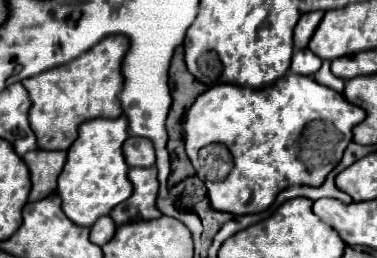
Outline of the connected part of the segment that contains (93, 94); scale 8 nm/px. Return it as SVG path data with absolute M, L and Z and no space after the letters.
M107 36L83 56L23 82L33 102L29 122L41 150L67 150L75 140L75 130L85 120L121 116L121 112L113 110L117 108L117 94L123 84L121 60L127 48L129 40L125 36Z

